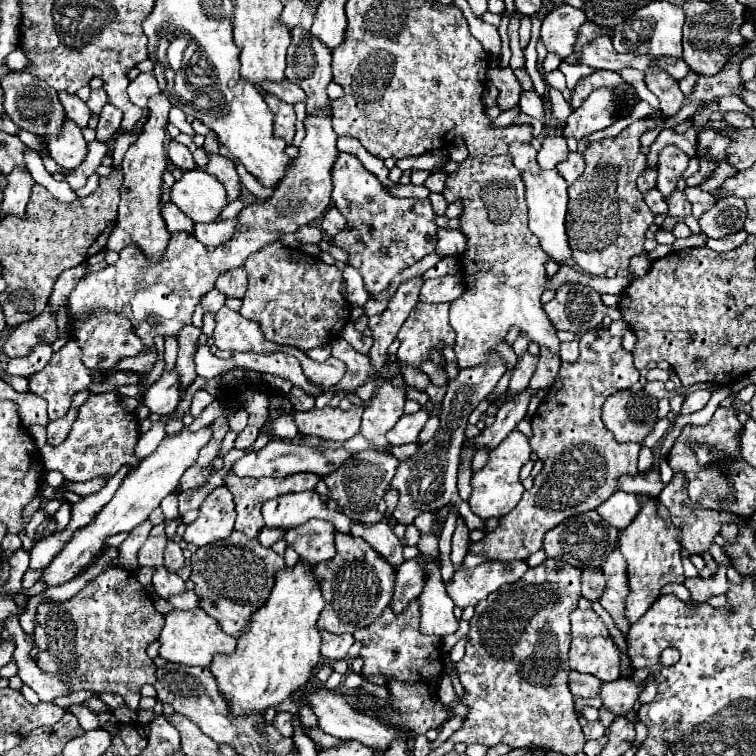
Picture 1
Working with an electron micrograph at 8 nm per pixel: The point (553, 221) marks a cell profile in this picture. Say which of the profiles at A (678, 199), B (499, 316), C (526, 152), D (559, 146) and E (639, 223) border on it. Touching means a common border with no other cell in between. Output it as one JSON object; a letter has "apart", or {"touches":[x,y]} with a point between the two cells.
{"A":"apart","B":{"touches":[528,218]},"C":{"touches":[531,171]},"D":{"touches":[548,169]},"E":{"touches":[565,224]}}

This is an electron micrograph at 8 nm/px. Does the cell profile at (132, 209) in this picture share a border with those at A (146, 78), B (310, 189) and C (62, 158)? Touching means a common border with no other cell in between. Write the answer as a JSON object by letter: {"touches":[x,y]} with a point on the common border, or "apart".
{"A":{"touches":[150,97]},"B":{"touches":[145,254]},"C":"apart"}

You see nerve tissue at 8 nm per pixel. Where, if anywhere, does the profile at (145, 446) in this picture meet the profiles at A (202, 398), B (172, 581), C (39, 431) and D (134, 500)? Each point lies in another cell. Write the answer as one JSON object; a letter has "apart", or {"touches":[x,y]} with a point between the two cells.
{"A":"apart","B":"apart","C":"apart","D":{"touches":[153,450]}}

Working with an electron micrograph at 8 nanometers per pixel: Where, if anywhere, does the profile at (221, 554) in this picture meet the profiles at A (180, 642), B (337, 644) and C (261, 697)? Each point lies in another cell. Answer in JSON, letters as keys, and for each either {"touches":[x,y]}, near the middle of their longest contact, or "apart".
{"A":{"touches":[217,621]},"B":"apart","C":{"touches":[260,605]}}

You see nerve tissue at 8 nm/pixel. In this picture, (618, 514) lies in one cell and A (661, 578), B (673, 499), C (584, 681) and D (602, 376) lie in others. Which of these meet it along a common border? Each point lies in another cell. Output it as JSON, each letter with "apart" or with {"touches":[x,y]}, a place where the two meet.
{"A":{"touches":[634,517]},"B":"apart","C":"apart","D":{"touches":[606,499]}}

